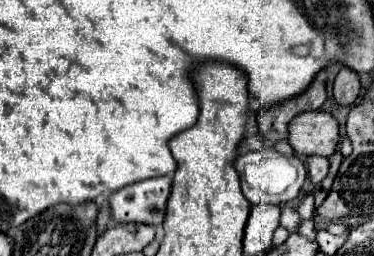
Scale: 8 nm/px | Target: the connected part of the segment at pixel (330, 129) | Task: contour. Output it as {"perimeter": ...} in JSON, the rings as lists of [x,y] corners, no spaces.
{"perimeter":[[[309,111],[307,115],[297,115],[291,121],[289,137],[287,137],[289,145],[295,149],[297,155],[323,155],[323,157],[329,157],[335,153],[339,139],[341,137],[339,137],[337,121],[331,113],[325,113],[325,111]]]}

